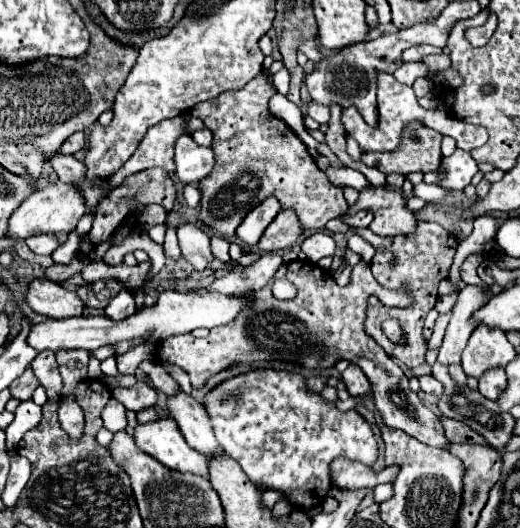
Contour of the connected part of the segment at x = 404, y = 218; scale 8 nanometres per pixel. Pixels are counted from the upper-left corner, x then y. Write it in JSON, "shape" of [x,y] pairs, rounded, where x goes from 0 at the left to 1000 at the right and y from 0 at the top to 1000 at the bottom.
{"shape":[[[738,354],[719,358],[696,358],[692,373],[681,388],[673,388],[669,403],[658,411],[658,438],[665,434],[662,415],[685,407],[692,396],[712,396],[719,403],[719,417],[710,432],[725,445],[785,445],[800,441],[804,419],[796,415],[796,403],[781,396],[773,366],[746,362]]]}

